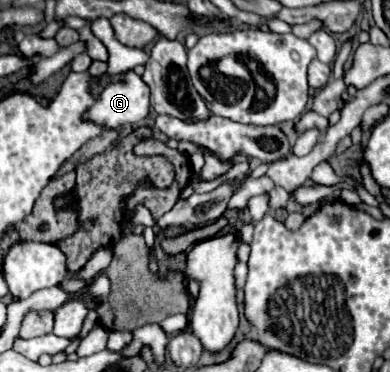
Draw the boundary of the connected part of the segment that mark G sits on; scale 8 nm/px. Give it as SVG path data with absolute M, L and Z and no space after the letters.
M126 71L122 81L112 81L98 93L82 119L94 121L102 129L120 129L142 121L148 109L148 87L144 87L144 81L134 71Z

